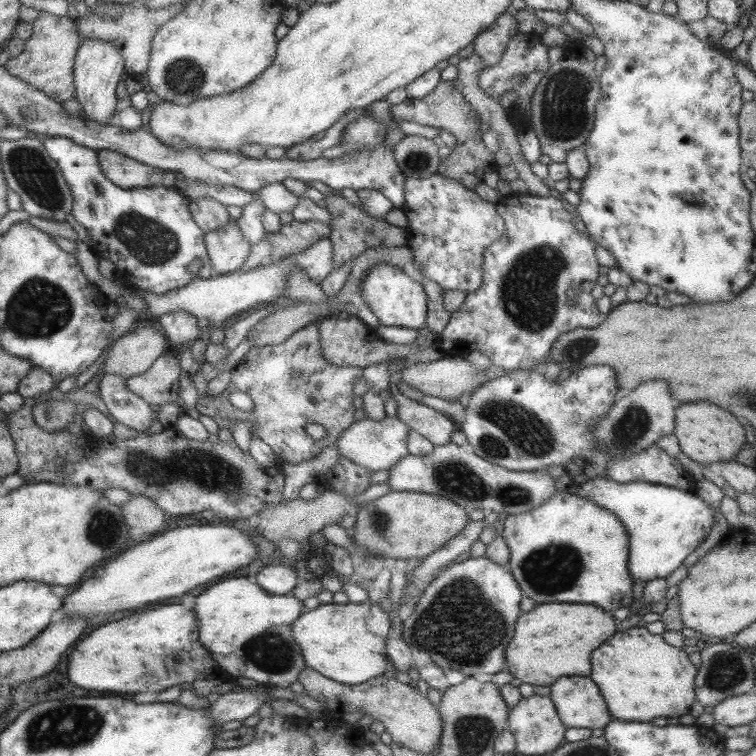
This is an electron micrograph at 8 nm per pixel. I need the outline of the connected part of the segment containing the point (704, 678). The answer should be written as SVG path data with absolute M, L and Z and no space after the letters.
M737 646L737 660L735 658L721 657L723 652L715 652L709 656L701 656L701 666L697 669L694 678L695 700L701 706L714 707L721 700L755 689L755 670L753 668L752 650Z

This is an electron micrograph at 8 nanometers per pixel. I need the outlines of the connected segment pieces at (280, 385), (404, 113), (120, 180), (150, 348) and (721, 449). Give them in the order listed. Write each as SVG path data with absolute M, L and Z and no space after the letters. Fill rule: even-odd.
M309 322L307 326L296 330L281 344L255 346L241 358L237 365L230 370L229 385L224 393L215 398L198 395L195 409L200 415L213 419L220 428L231 431L236 422L250 422L253 432L251 436L260 438L269 445L277 461L283 460L289 464L297 464L313 458L313 455L321 452L326 446L335 445L338 436L354 422L355 407L353 407L353 385L362 377L362 369L357 366L334 366L328 364L321 355L318 341L318 328ZM241 392L249 396L253 407L251 412L236 409L229 403L226 397L230 393ZM315 423L321 425L327 432L326 437L318 440L312 439L305 432L305 425Z
M439 81L436 87L423 98L416 99L407 96L403 102L391 105L390 112L394 118L399 120L409 120L423 126L437 127L452 134L455 137L455 149L451 151L449 157L441 160L437 168L437 173L441 176L449 177L459 181L463 187L474 190L477 184L483 182L483 173L487 167L497 167L493 155L485 149L485 144L481 142L481 118L477 116L475 108L465 102L461 92L455 88L453 81Z
M113 150L96 152L101 172L115 186L124 189L143 186L173 186L175 173L136 162Z
M140 319L134 327L115 339L103 364L103 374L127 379L138 376L163 353L166 337L153 319Z
M709 402L681 404L675 410L674 428L673 434L679 442L681 452L699 465L731 461L741 444L745 444L745 432L735 416Z

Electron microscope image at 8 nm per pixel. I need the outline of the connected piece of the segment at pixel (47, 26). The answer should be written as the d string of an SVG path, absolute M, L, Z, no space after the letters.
M39 12L39 17L32 22L32 34L24 40L23 50L8 59L4 66L9 74L40 90L47 97L62 103L75 98L73 82L74 56L81 42L75 22L66 16L54 16L47 12Z

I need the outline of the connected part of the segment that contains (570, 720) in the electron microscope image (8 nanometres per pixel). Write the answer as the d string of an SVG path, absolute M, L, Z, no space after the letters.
M561 676L549 690L557 715L566 727L603 728L611 720L597 686L589 678Z

